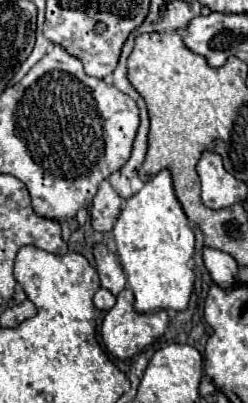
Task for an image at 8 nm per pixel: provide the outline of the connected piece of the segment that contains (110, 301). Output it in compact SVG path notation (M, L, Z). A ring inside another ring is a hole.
M99 289L97 293L95 293L95 307L99 309L99 311L109 311L113 305L115 305L115 297L107 291L107 289Z

